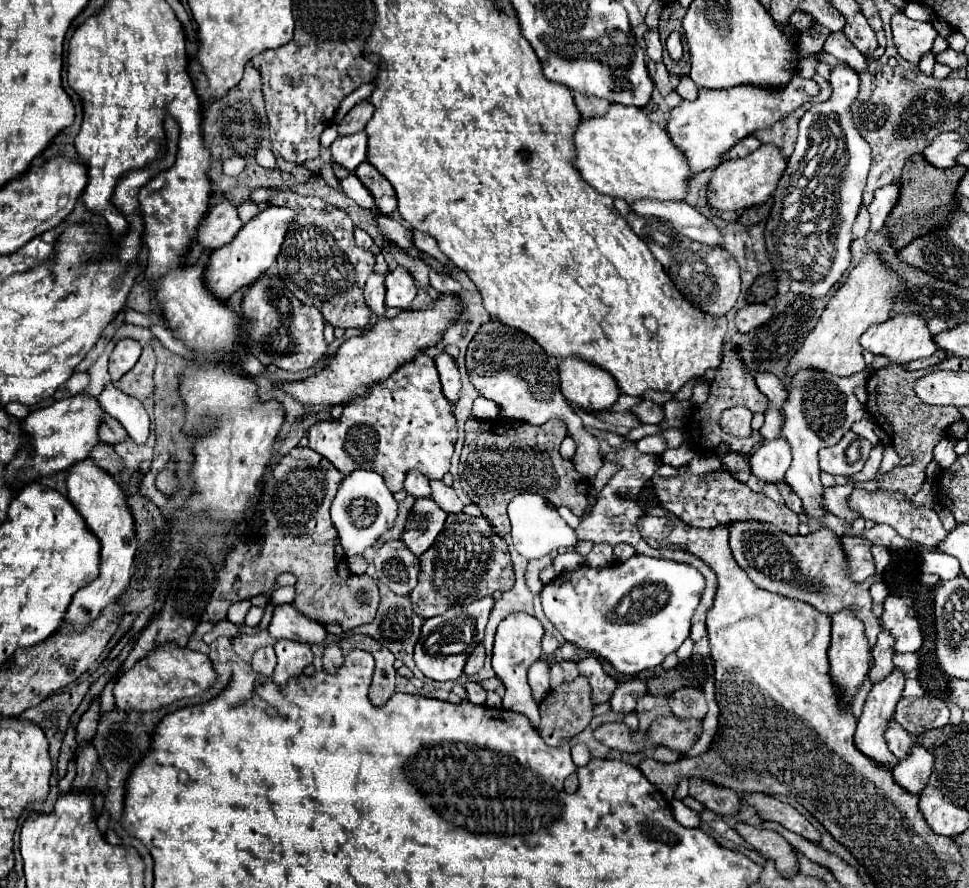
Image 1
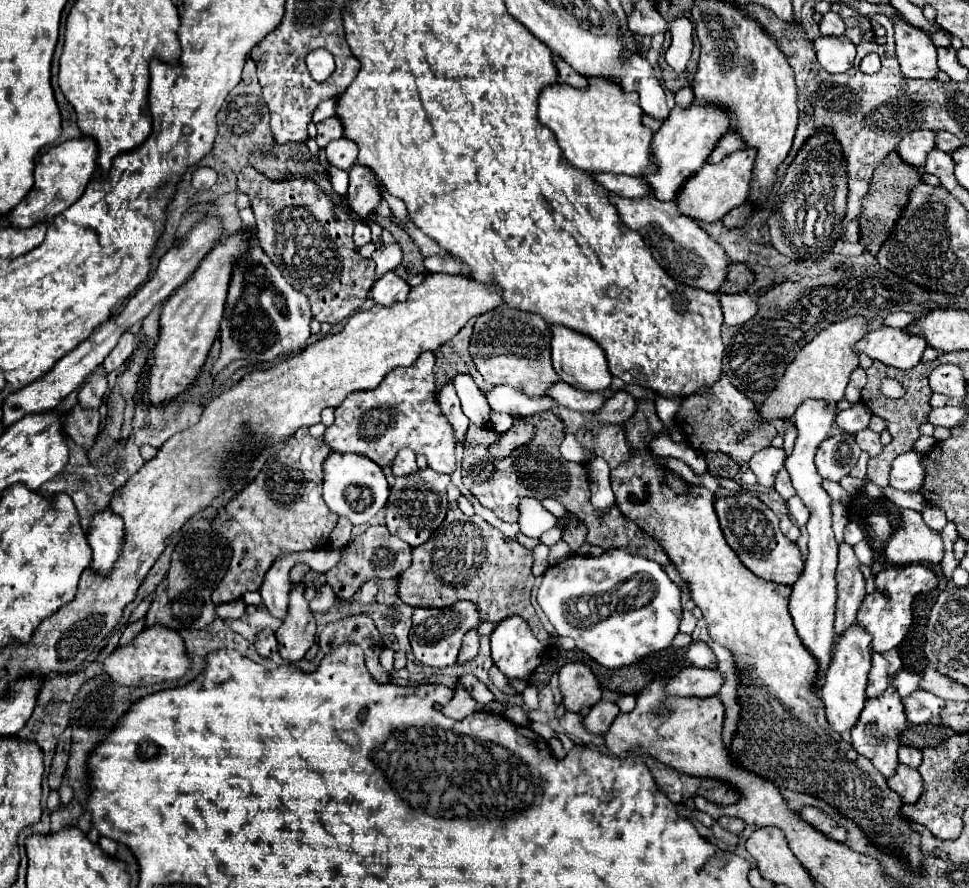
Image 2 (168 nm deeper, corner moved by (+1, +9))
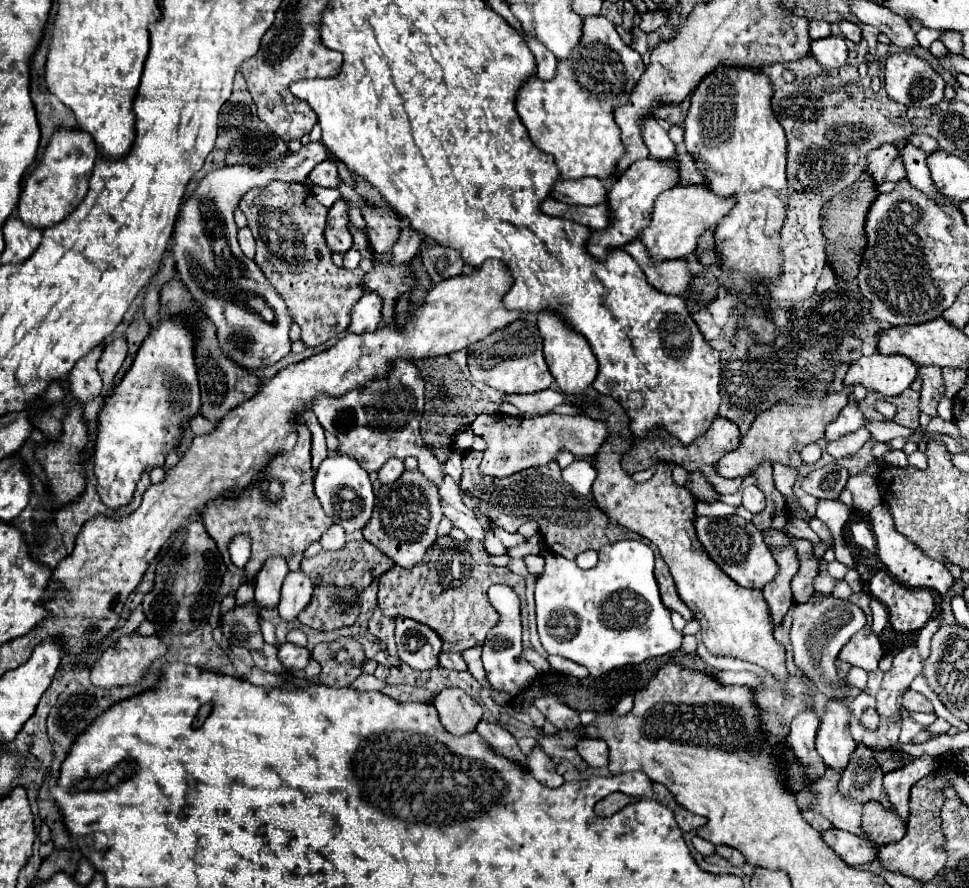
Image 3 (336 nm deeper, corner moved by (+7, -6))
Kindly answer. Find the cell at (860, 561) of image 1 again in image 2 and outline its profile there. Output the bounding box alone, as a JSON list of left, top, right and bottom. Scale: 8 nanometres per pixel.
[834,545,866,635]

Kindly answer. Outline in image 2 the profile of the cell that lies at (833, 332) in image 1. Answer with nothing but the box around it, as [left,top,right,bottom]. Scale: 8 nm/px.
[758,317,866,423]

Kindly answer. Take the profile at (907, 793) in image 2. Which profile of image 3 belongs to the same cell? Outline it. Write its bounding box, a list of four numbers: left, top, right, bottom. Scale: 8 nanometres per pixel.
[862,802,906,846]

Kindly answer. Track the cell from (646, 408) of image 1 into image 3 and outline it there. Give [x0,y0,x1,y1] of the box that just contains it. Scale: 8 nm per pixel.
[472,414,608,476]

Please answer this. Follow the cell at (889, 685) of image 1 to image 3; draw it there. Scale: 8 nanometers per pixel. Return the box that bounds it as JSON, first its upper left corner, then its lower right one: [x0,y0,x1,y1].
[840,744,890,806]

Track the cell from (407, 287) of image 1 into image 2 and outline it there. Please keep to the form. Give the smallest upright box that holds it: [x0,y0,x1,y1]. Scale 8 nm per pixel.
[370,271,408,307]

